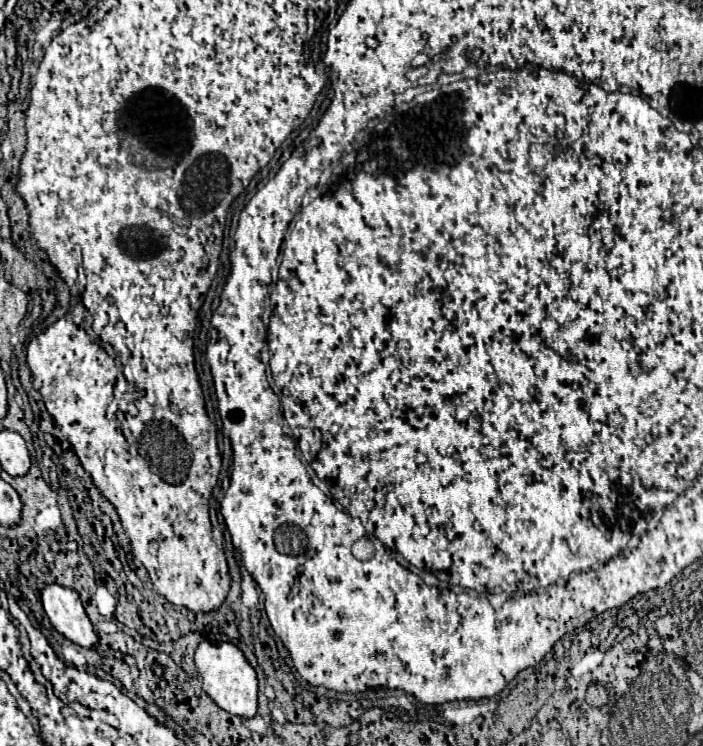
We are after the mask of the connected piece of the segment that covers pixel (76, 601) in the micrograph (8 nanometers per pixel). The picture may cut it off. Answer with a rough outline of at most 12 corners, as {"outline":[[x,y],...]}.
{"outline":[[52,582],[40,598],[52,626],[84,648],[98,642],[76,590]]}

